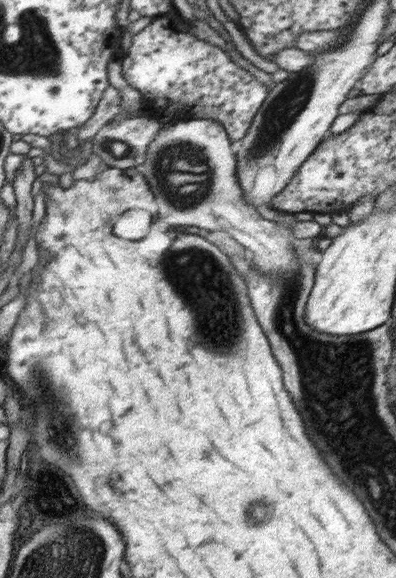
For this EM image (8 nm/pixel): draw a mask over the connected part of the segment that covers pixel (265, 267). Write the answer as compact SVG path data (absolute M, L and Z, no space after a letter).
M192 119L168 121L156 131L151 143L148 143L143 162L147 183L156 192L156 204L160 204L158 212L160 220L170 226L196 226L210 231L228 233L240 246L243 246L251 265L263 273L274 273L276 276L292 274L299 269L300 261L294 260L290 252L290 226L283 222L274 222L260 218L254 206L242 200L242 188L234 176L234 154L230 152L230 142L224 134L224 128L212 119Z

